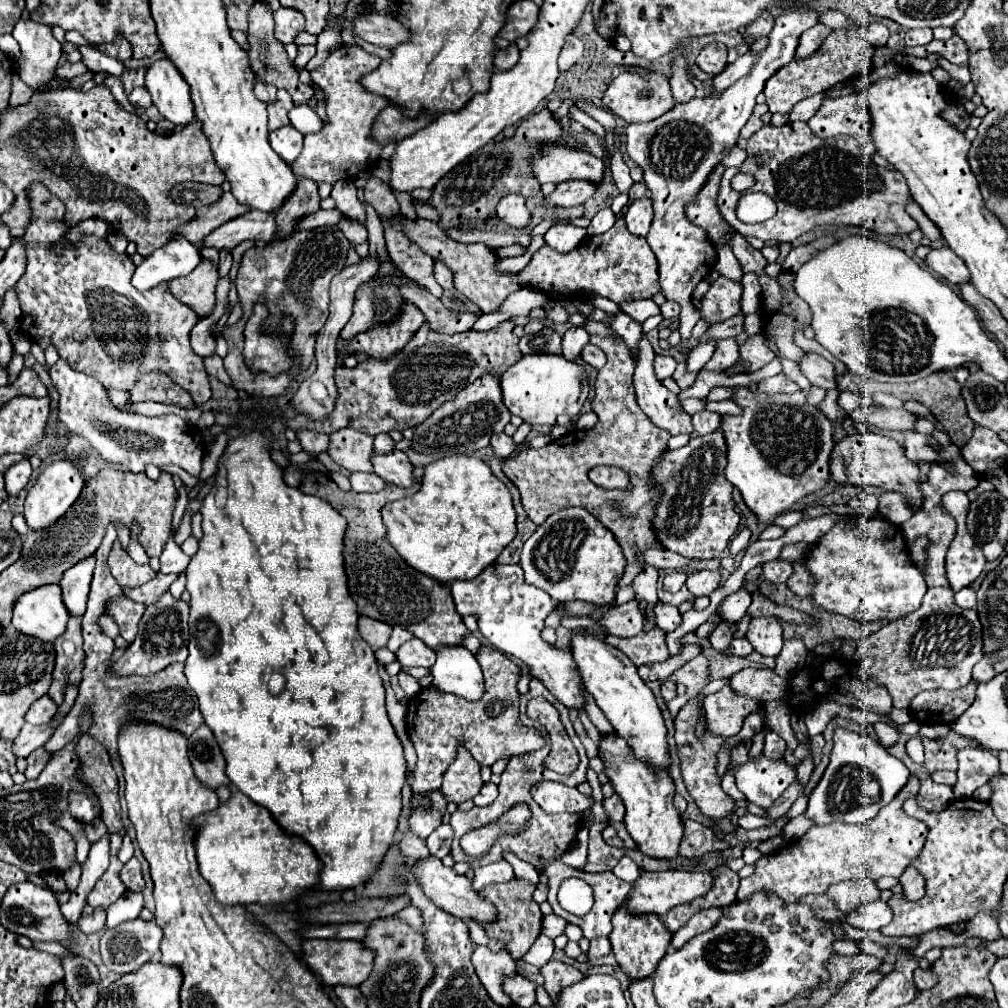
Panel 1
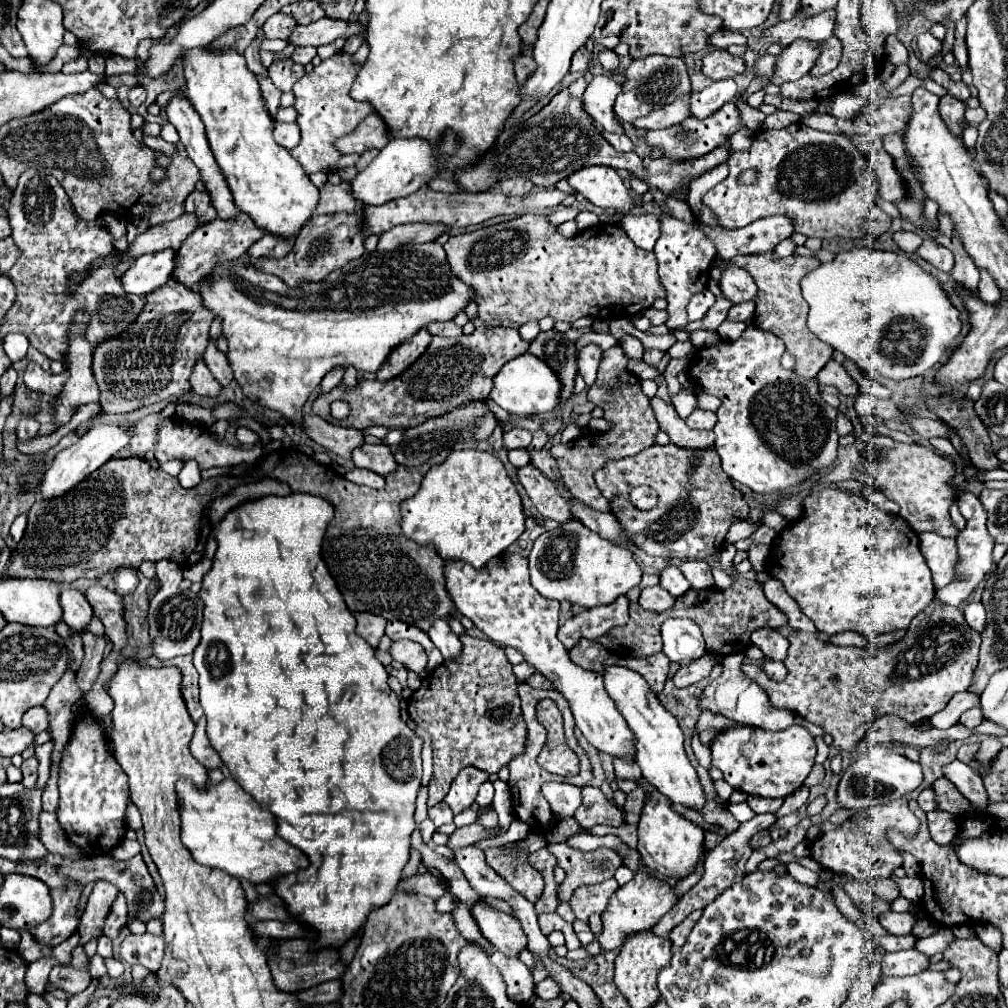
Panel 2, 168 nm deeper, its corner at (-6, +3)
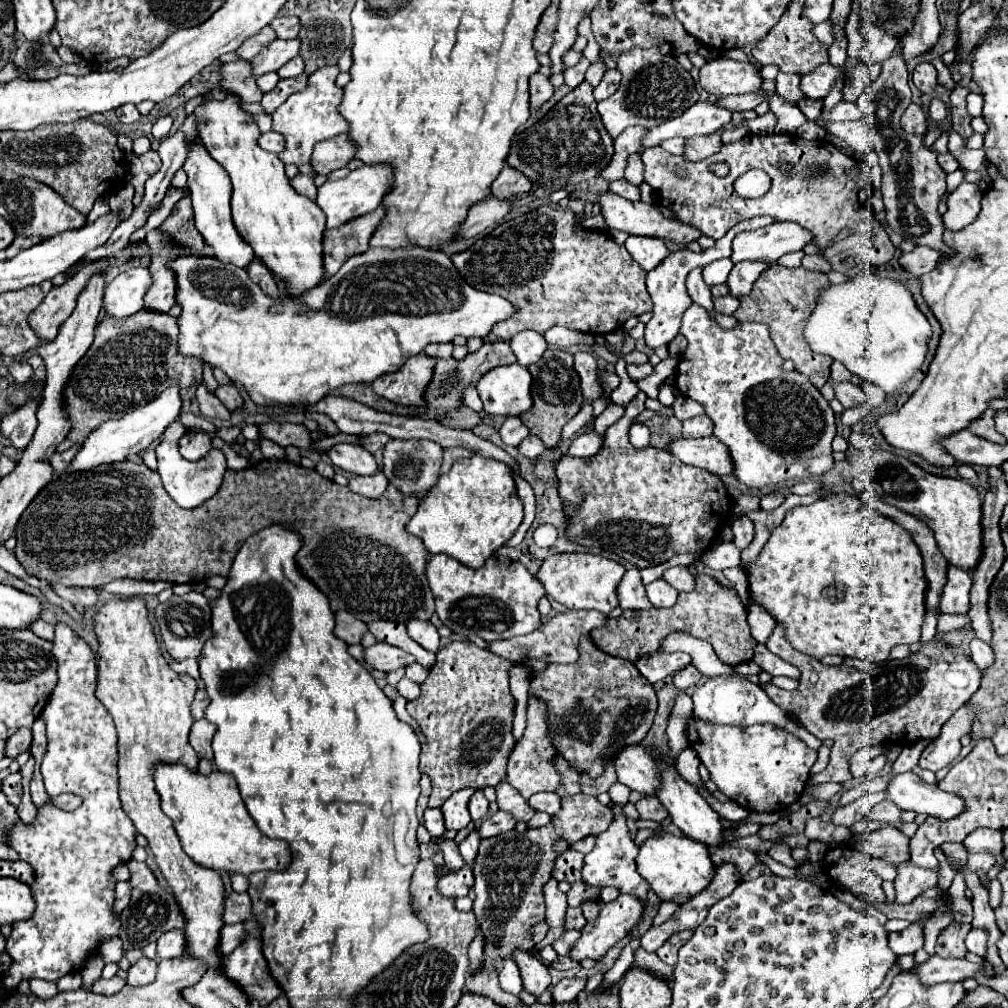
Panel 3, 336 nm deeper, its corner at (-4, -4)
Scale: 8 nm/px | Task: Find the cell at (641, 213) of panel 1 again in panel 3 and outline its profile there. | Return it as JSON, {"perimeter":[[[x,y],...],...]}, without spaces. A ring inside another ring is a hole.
{"perimeter":[[[629,236],[625,242],[625,248],[645,272],[657,268],[657,264],[661,264],[661,260],[669,256],[669,250],[663,244],[663,240],[647,238],[647,236]]]}

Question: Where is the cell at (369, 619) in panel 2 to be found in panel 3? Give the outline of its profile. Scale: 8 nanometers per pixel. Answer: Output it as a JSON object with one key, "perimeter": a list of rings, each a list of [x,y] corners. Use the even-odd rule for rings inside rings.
{"perimeter":[[[335,612],[335,636],[345,644],[359,644],[361,636],[367,632],[367,624],[349,616],[349,612]]]}

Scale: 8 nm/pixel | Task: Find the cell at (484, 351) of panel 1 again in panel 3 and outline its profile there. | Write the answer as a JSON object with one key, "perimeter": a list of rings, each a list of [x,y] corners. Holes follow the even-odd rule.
{"perimeter":[[[485,342],[475,354],[469,354],[465,360],[455,360],[455,358],[449,358],[449,360],[437,360],[437,366],[435,366],[435,374],[433,374],[433,380],[425,392],[425,398],[427,398],[427,418],[431,416],[441,416],[445,410],[451,410],[451,408],[457,408],[463,404],[461,400],[461,392],[465,386],[469,384],[477,384],[477,380],[489,372],[491,368],[497,368],[497,366],[503,366],[503,364],[513,364],[515,362],[515,354],[509,346],[509,342]]]}

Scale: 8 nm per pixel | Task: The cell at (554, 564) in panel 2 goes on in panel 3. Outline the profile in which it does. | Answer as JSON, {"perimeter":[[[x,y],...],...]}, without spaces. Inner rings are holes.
{"perimeter":[[[555,554],[549,556],[537,578],[545,586],[547,594],[555,598],[559,604],[571,610],[597,610],[609,614],[613,608],[619,606],[617,602],[617,584],[623,578],[625,568],[613,560],[595,554]]]}

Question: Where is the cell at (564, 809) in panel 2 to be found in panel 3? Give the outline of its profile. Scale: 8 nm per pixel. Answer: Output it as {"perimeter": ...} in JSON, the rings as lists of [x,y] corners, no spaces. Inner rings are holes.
{"perimeter":[[[555,792],[533,794],[527,802],[529,802],[531,808],[535,808],[539,812],[547,812],[547,814],[555,814],[561,808],[561,798]]]}

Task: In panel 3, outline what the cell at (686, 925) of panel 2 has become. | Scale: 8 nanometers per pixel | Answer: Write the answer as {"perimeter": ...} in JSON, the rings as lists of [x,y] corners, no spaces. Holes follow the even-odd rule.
{"perimeter":[[[683,930],[683,932],[673,934],[673,936],[657,950],[657,956],[659,956],[665,964],[675,966],[675,964],[677,964],[677,952],[679,952],[679,948],[681,948],[691,936],[693,936],[691,930]]]}

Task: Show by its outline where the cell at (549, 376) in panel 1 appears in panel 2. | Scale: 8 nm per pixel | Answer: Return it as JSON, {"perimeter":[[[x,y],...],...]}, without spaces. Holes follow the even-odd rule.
{"perimeter":[[[525,353],[501,367],[499,375],[495,377],[495,385],[491,389],[491,399],[511,415],[533,417],[533,415],[545,415],[557,409],[561,403],[561,389],[563,389],[563,383],[559,381],[559,375],[551,367],[543,365],[539,357]]]}

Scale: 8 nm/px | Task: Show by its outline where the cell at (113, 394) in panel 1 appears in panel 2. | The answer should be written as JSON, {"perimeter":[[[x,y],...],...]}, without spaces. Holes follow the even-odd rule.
{"perimeter":[[[77,313],[69,333],[71,347],[67,351],[67,359],[71,363],[71,377],[55,401],[55,427],[65,425],[81,405],[99,401],[99,385],[91,369],[91,345],[85,341],[85,325],[89,323],[87,319],[87,315]]]}

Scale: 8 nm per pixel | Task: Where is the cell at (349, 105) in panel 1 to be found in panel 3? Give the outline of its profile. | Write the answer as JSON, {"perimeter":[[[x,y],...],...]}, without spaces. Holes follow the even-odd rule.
{"perimeter":[[[327,66],[317,70],[315,74],[309,76],[309,84],[303,92],[297,92],[293,96],[287,98],[285,104],[281,104],[275,112],[273,112],[273,132],[279,132],[285,138],[285,150],[279,152],[279,160],[283,164],[309,164],[313,146],[321,140],[333,138],[341,132],[347,130],[347,122],[341,118],[341,114],[337,112],[337,106],[341,104],[341,96],[343,90],[335,86],[335,78],[339,74],[337,66]]]}

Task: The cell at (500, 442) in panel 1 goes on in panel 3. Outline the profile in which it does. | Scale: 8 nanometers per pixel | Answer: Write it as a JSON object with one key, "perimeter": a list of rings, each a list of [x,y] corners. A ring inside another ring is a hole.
{"perimeter":[[[527,436],[527,438],[521,442],[519,452],[521,452],[523,456],[527,456],[527,458],[537,458],[537,456],[541,456],[541,454],[545,452],[545,446],[543,446],[541,438],[537,438],[537,436]]]}

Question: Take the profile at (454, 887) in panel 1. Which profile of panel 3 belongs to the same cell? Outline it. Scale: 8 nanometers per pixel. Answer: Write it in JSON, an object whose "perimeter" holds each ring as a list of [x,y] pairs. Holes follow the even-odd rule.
{"perimeter":[[[513,952],[513,960],[517,962],[523,978],[523,990],[533,996],[541,996],[551,986],[551,976],[545,964],[533,958],[529,952]]]}

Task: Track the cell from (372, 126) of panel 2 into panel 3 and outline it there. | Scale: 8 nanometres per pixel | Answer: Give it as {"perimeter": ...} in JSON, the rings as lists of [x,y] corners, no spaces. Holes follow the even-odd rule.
{"perimeter":[[[341,134],[323,140],[321,144],[317,144],[317,148],[313,148],[311,168],[315,174],[329,174],[331,170],[347,166],[347,162],[353,160],[353,156],[355,156],[353,144],[349,144],[349,138]]]}

